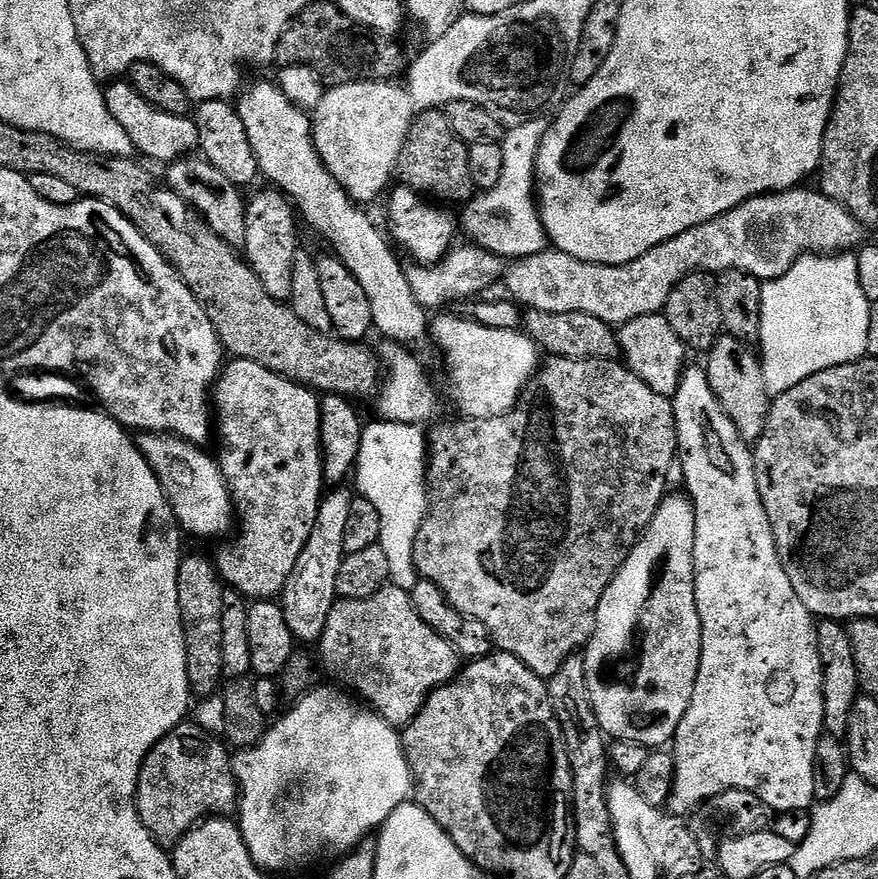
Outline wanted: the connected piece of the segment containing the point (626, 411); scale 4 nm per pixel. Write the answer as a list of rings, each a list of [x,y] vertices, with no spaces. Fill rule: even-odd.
[[[552,358],[547,362],[549,364],[546,365],[547,363],[545,363],[537,371],[536,375],[528,383],[528,387],[520,395],[520,403],[510,409],[504,416],[496,416],[493,420],[469,420],[464,418],[461,419],[461,424],[440,424],[433,432],[429,431],[427,433],[426,479],[428,482],[429,505],[428,514],[424,517],[422,526],[418,530],[418,538],[414,542],[414,566],[423,579],[429,580],[434,586],[438,586],[438,590],[442,590],[442,594],[446,594],[446,598],[450,602],[450,606],[454,606],[454,610],[458,610],[464,616],[473,616],[475,620],[485,624],[492,631],[492,639],[499,651],[517,656],[527,668],[534,670],[539,676],[555,678],[558,670],[569,663],[573,659],[572,655],[576,651],[577,655],[594,634],[598,606],[602,602],[605,590],[616,579],[616,574],[632,552],[632,547],[635,546],[641,536],[643,536],[644,531],[650,526],[658,506],[664,501],[665,495],[669,491],[668,475],[671,474],[672,468],[674,472],[674,465],[678,460],[678,445],[676,443],[676,409],[673,401],[662,394],[654,394],[654,390],[650,390],[650,386],[646,386],[646,382],[642,382],[642,378],[635,376],[623,363],[610,360],[561,360],[559,358]]]

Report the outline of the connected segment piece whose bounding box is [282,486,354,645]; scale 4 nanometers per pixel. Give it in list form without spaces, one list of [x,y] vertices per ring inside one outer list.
[[[340,486],[336,492],[325,495],[320,501],[318,518],[314,522],[314,530],[310,530],[310,538],[290,574],[282,593],[284,600],[283,627],[293,637],[297,636],[306,643],[315,645],[326,630],[326,618],[330,618],[330,610],[338,599],[338,570],[344,557],[344,539],[346,538],[346,518],[350,518],[350,510],[354,496],[347,492],[347,487]]]

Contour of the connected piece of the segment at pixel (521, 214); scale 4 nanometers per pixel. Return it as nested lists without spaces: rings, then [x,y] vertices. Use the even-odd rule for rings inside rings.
[[[524,118],[521,124],[516,124],[502,139],[504,157],[502,158],[502,178],[498,186],[488,192],[480,192],[463,205],[458,220],[462,232],[469,236],[469,241],[475,242],[487,252],[515,262],[527,256],[537,256],[545,251],[546,237],[544,223],[540,220],[538,203],[538,185],[536,183],[536,163],[538,150],[548,132],[549,121],[536,120],[540,118]]]

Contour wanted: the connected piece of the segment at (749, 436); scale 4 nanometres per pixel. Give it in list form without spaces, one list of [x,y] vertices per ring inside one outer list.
[[[731,334],[721,335],[716,345],[707,353],[706,371],[722,411],[734,422],[745,441],[755,442],[760,439],[768,424],[770,393],[764,381],[764,365],[755,351],[747,348],[745,341]]]

